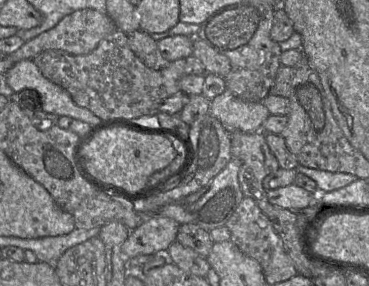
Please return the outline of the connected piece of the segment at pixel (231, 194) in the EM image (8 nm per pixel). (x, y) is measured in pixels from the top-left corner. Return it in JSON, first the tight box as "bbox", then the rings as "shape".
{"bbox":[153,158,244,232],"shape":[[[232,158],[225,168],[203,188],[179,201],[166,205],[157,212],[157,215],[153,216],[168,217],[174,219],[180,225],[186,223],[196,224],[208,232],[215,228],[225,226],[244,198],[238,174],[239,163],[236,159]]]}

